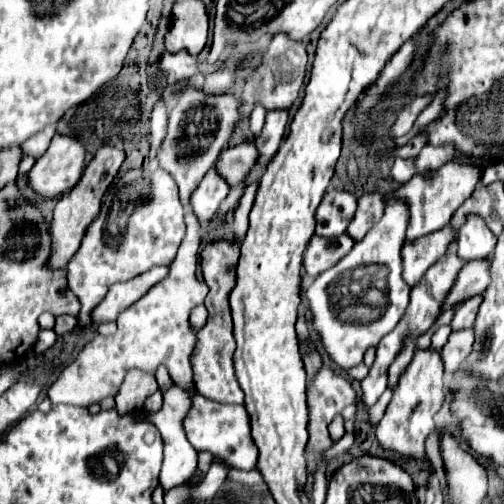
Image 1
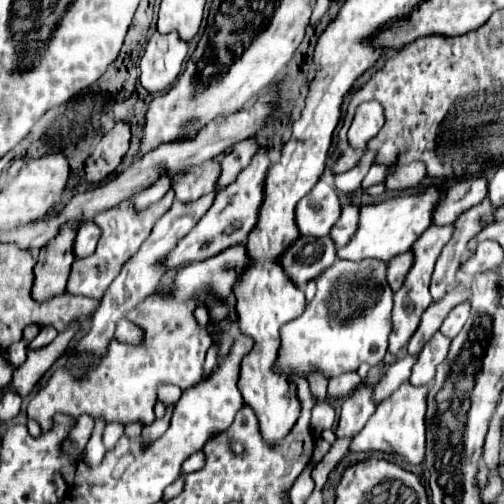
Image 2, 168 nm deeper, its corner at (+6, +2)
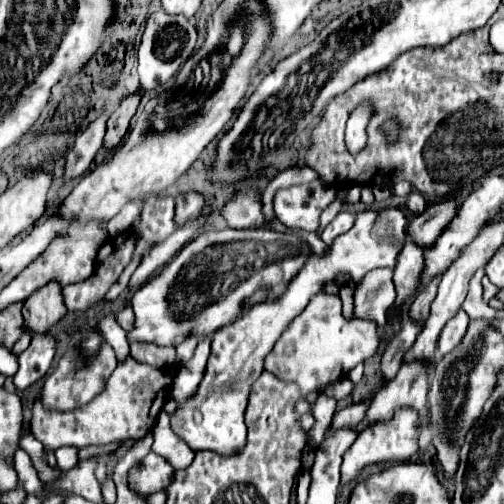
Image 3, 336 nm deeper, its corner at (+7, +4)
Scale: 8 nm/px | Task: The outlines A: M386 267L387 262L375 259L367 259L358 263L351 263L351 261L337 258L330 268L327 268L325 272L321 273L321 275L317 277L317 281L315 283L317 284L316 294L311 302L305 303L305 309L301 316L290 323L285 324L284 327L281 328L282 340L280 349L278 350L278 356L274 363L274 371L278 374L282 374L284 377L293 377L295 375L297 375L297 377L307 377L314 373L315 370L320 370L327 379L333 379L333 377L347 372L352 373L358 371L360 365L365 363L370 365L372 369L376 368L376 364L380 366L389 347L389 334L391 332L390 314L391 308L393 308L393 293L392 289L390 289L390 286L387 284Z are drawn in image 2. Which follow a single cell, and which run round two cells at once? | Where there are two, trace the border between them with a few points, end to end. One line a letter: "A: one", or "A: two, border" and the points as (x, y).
A: one

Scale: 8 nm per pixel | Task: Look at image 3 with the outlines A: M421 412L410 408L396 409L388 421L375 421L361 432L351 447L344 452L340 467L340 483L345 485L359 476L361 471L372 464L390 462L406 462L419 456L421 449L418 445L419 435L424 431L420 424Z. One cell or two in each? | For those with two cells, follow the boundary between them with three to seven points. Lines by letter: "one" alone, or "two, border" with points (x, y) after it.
A: one

